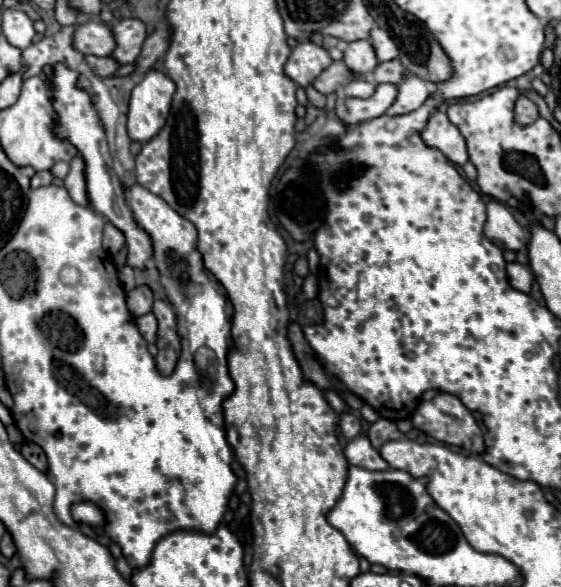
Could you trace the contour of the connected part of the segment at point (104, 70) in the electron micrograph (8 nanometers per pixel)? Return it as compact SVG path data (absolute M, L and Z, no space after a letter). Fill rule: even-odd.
M86 56L88 66L98 74L98 76L112 76L120 68L120 64L108 56L108 58L96 58L96 56Z

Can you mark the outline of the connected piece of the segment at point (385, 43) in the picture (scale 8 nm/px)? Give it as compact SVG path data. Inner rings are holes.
M374 28L372 34L370 34L370 42L374 44L374 48L376 48L376 56L378 56L380 62L394 60L394 58L398 58L398 54L400 54L398 46L392 42L392 36L390 36L386 30Z

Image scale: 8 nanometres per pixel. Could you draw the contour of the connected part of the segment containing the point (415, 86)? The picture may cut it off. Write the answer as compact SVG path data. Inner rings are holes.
M406 72L402 84L398 84L398 96L396 102L386 110L388 116L396 114L410 114L412 110L418 110L426 100L428 100L428 84L414 74Z

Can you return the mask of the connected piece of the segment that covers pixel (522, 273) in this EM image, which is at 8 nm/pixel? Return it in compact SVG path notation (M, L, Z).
M512 262L506 266L506 272L508 272L508 280L510 280L510 286L520 290L520 292L530 292L530 286L532 286L532 274L528 268L524 268L522 264L518 262Z

